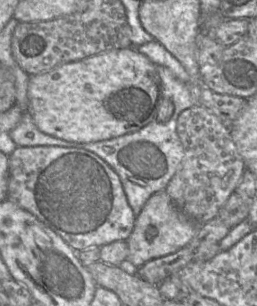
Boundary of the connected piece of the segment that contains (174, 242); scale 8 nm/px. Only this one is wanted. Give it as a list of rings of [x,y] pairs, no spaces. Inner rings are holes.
[[[165,189],[153,193],[136,216],[133,230],[126,239],[129,253],[125,266],[136,270],[152,259],[178,251],[188,245],[196,235],[199,226],[182,213]]]

